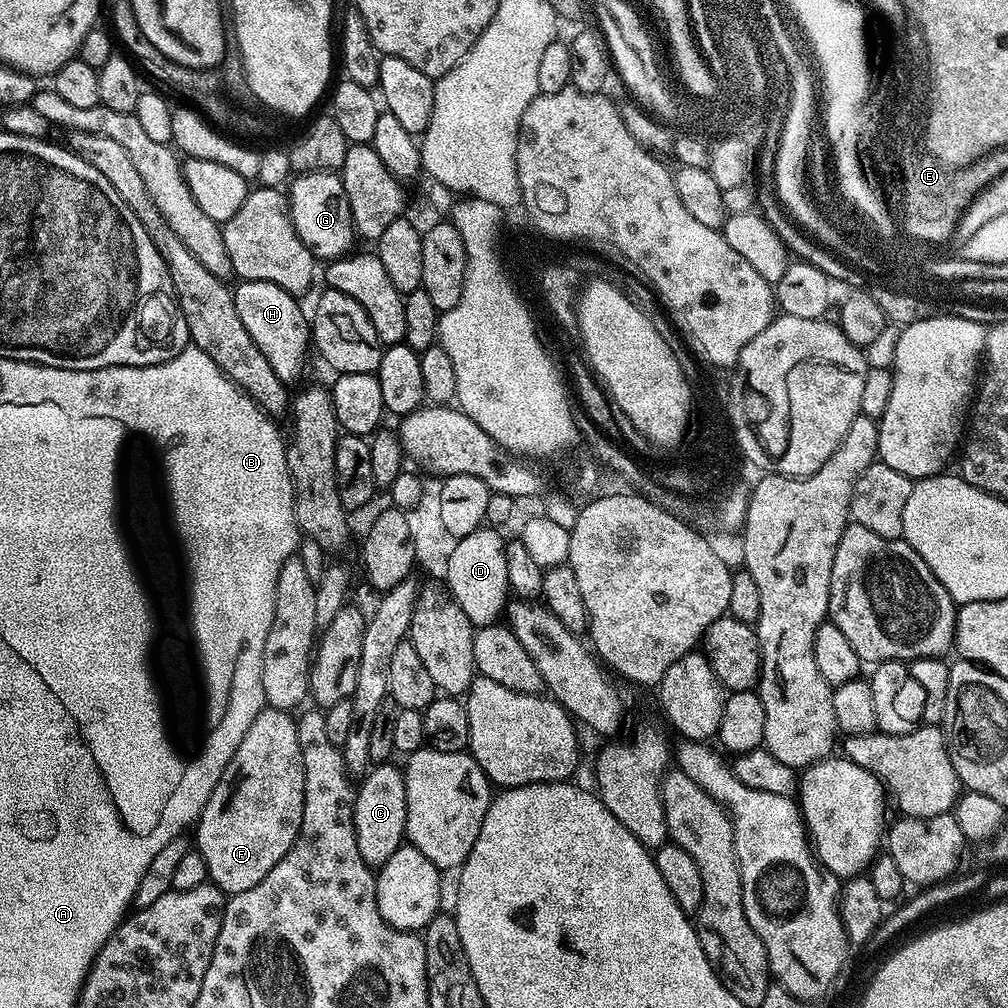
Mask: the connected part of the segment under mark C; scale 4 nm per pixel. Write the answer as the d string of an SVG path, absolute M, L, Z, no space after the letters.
M389 762L386 764L375 765L364 777L365 780L357 787L353 799L353 824L356 830L356 841L358 842L359 853L369 864L369 867L378 868L387 861L390 856L398 849L405 839L405 820L406 820L406 790L404 774L399 765Z

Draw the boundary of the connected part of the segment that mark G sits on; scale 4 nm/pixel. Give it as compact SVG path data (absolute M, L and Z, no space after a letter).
M302 172L291 177L286 188L288 216L298 238L320 262L331 262L353 247L354 229L350 202L341 177L335 172Z

